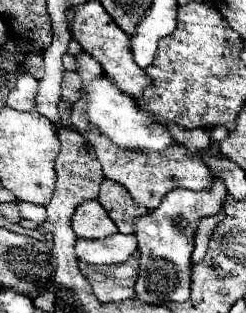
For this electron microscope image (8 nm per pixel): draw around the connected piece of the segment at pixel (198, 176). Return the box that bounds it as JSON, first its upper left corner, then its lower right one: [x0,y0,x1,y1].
[69,99,215,211]

